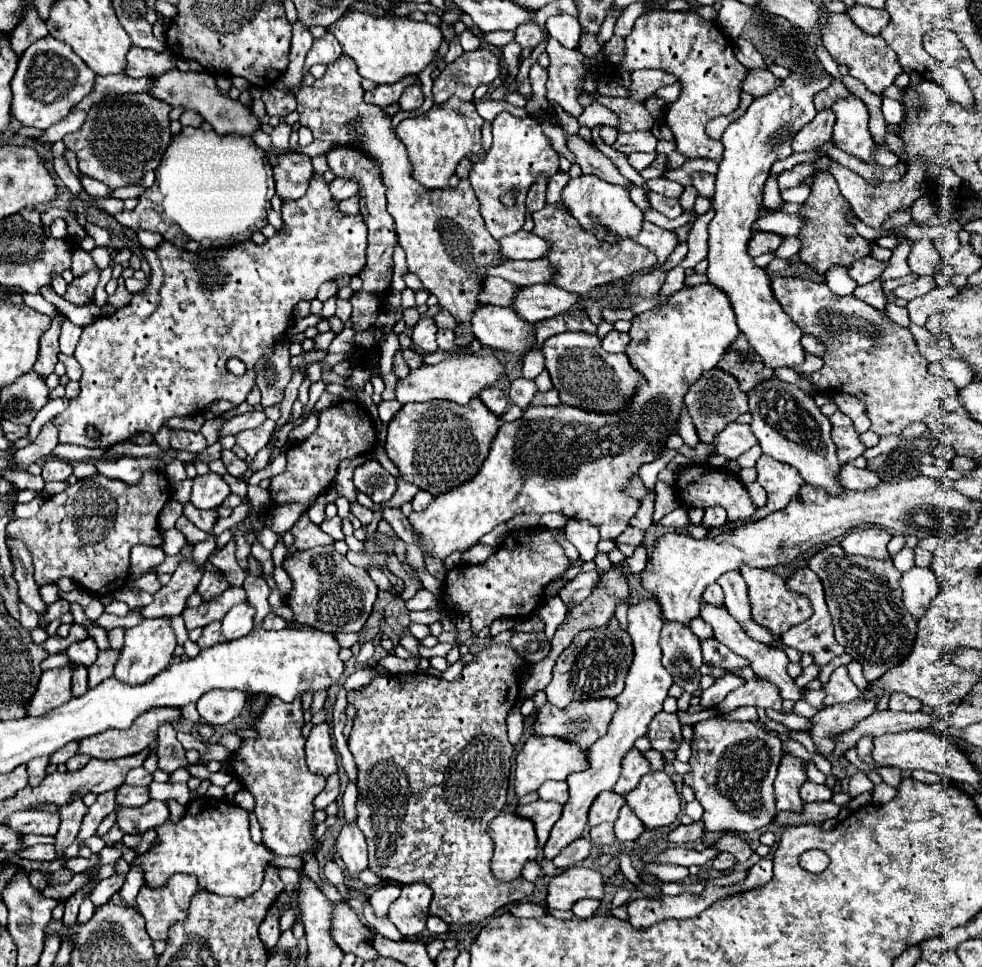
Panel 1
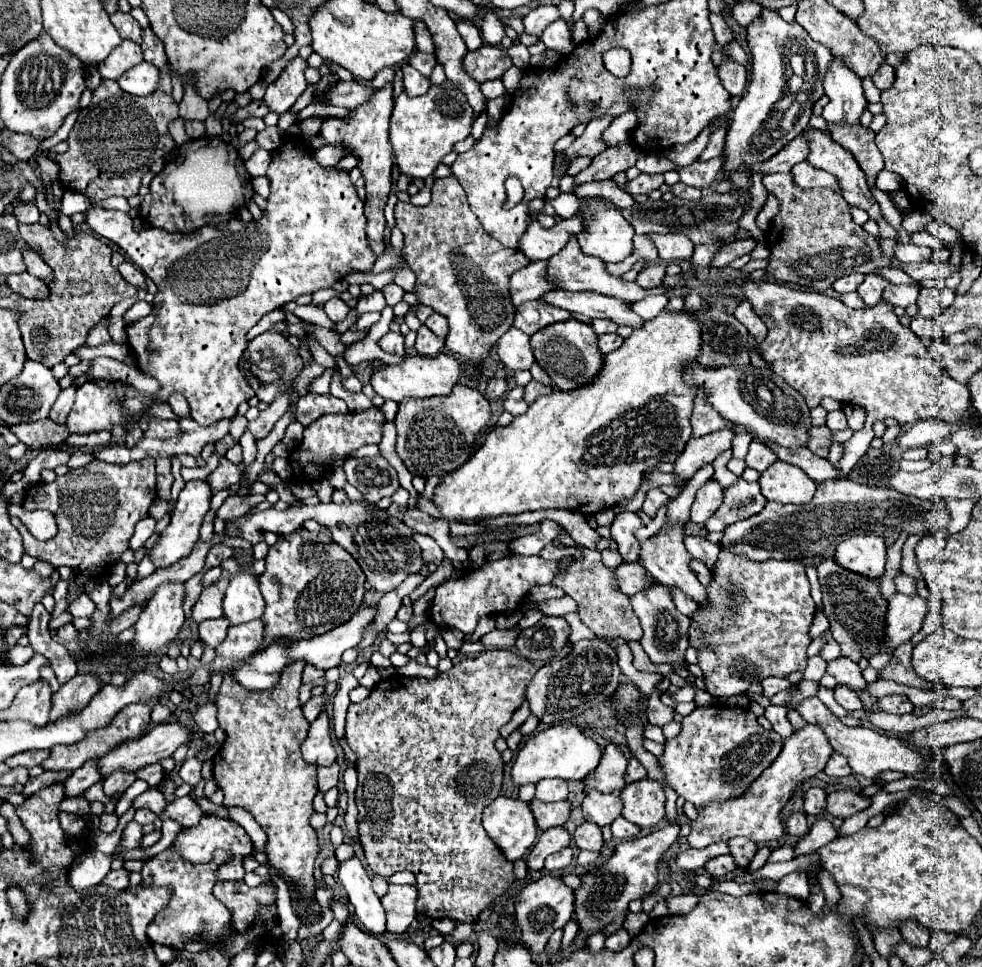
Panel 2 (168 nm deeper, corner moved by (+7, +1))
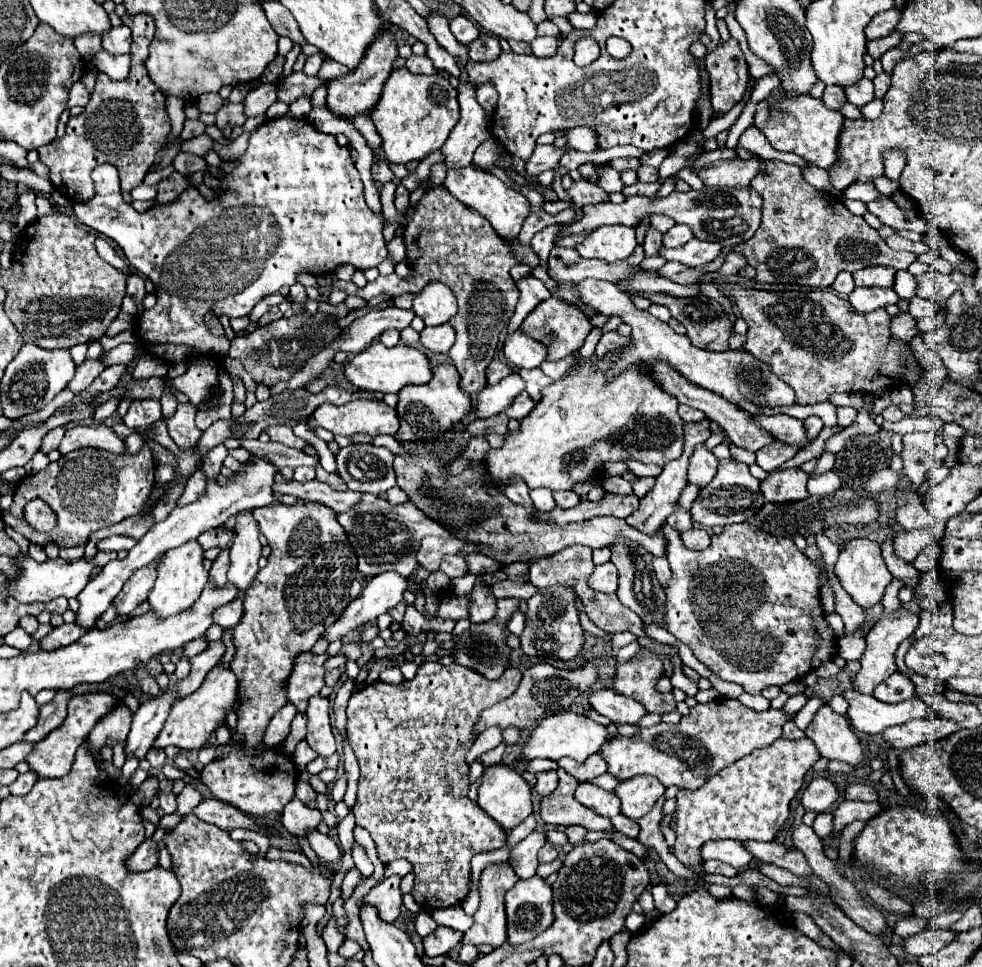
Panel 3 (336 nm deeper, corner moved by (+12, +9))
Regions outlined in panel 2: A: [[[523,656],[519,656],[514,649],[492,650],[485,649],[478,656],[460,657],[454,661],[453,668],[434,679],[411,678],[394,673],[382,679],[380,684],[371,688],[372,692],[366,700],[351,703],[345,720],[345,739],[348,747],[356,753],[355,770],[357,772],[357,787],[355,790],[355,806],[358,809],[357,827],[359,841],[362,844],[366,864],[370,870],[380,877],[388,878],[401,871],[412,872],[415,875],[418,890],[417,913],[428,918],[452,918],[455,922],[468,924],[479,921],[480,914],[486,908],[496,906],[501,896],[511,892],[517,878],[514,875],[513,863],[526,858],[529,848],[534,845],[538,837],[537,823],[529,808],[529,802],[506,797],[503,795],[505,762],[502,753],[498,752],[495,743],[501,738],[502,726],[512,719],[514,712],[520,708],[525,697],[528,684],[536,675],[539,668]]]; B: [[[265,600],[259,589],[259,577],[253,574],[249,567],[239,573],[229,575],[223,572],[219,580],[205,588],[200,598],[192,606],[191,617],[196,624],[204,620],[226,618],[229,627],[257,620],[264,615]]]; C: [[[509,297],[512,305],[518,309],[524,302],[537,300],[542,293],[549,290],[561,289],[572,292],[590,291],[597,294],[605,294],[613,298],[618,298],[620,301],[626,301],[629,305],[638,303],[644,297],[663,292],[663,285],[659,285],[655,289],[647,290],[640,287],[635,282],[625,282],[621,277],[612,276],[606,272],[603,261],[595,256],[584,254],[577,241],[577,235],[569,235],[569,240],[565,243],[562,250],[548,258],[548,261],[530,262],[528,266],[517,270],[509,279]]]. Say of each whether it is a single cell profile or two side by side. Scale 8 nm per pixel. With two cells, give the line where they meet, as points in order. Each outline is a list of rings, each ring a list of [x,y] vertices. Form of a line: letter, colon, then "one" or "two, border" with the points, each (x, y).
A: two, border (502, 795), (497, 795), (483, 808), (480, 820), (483, 829), (501, 855), (512, 863)
B: two, border (230, 575), (222, 598), (223, 616)
C: two, border (546, 262), (543, 277), (555, 288)

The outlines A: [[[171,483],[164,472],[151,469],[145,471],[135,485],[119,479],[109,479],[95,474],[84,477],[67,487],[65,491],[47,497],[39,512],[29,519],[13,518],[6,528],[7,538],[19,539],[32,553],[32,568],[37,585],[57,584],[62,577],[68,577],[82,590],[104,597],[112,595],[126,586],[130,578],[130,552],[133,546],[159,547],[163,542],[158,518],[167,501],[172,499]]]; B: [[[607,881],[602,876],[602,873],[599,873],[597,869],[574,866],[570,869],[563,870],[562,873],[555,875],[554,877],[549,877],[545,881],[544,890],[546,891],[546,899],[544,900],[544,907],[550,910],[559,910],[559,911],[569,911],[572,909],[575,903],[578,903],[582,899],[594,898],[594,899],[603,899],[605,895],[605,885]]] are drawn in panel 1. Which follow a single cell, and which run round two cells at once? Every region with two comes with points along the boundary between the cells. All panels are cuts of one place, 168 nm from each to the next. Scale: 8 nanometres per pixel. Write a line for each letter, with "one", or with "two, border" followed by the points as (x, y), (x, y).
A: one
B: one

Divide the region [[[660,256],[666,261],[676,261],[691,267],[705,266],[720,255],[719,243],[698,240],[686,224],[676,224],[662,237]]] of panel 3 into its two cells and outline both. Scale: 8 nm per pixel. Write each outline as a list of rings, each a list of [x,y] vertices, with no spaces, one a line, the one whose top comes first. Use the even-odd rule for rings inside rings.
[[[676,224],[665,232],[662,237],[663,246],[667,248],[679,248],[694,238],[693,232],[686,224]]]
[[[694,237],[684,246],[679,246],[679,248],[663,246],[659,252],[666,261],[676,261],[686,264],[686,266],[701,267],[711,260],[715,260],[720,255],[721,248],[719,243],[698,240]]]

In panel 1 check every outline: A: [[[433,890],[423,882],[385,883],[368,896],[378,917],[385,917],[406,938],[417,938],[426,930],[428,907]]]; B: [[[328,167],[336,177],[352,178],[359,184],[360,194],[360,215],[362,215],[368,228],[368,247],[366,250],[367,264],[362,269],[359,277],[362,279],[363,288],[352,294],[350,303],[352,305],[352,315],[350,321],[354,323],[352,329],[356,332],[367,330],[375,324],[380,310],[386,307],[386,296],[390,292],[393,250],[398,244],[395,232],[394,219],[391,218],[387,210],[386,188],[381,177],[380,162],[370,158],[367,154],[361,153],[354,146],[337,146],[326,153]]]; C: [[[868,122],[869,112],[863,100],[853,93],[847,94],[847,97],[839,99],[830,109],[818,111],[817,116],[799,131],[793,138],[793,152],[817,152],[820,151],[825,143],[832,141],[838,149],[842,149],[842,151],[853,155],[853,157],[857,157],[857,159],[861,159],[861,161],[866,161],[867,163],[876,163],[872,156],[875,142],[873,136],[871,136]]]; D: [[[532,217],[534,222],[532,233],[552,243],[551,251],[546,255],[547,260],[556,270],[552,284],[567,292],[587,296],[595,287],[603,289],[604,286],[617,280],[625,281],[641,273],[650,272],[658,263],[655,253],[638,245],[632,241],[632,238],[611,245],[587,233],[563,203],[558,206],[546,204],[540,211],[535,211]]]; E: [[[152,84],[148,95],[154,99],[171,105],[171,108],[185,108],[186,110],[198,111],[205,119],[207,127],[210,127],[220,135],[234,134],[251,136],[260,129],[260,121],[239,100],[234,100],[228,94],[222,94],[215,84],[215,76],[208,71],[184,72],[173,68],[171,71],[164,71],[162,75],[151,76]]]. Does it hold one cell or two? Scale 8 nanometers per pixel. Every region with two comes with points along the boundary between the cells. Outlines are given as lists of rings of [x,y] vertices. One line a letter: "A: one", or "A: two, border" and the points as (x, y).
A: two, border (400, 884), (400, 892), (388, 907), (386, 915)
B: one
C: two, border (830, 108), (835, 118), (831, 131), (832, 140)
D: one
E: one

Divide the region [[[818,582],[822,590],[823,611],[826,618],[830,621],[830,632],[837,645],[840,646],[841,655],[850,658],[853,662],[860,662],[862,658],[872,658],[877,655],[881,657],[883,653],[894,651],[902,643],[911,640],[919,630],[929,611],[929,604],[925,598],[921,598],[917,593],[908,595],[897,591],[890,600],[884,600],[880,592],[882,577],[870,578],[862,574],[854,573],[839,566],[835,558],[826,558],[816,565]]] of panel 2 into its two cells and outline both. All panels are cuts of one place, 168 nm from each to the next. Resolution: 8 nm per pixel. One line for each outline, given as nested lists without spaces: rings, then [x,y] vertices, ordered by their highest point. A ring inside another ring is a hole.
[[[831,557],[817,564],[816,570],[822,590],[823,611],[830,621],[829,630],[840,646],[841,655],[860,662],[862,658],[869,659],[874,654],[881,657],[883,653],[889,653],[886,639],[888,602],[880,592],[882,577],[870,578],[854,573],[839,566]]]
[[[899,591],[887,602],[886,639],[887,649],[891,652],[902,643],[911,640],[921,630],[929,611],[929,604],[917,593],[908,595]]]

